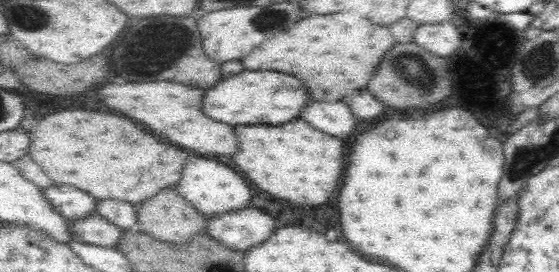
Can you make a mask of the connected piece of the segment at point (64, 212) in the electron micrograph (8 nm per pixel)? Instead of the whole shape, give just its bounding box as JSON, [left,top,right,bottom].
[42,185,96,220]

